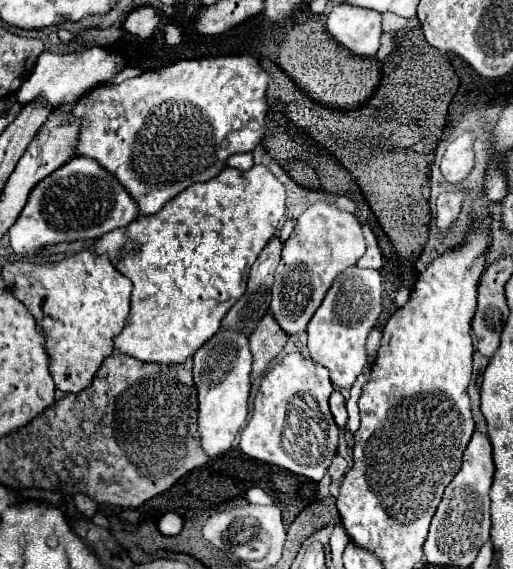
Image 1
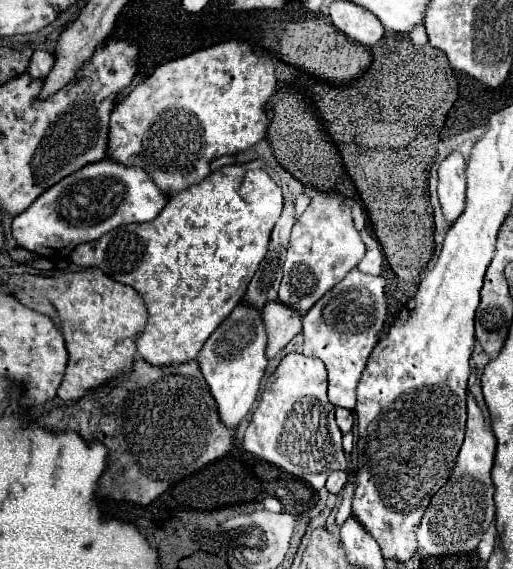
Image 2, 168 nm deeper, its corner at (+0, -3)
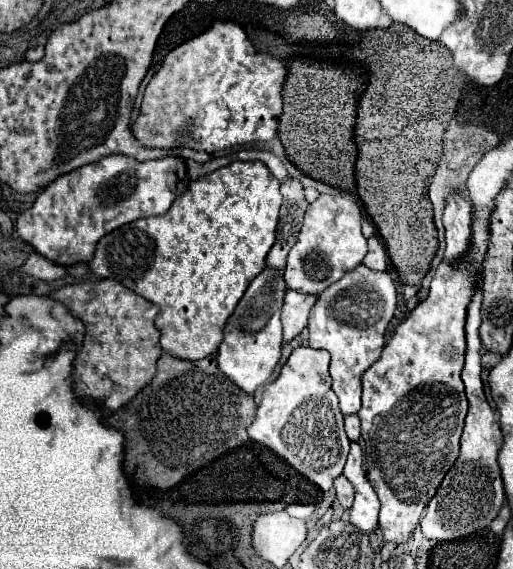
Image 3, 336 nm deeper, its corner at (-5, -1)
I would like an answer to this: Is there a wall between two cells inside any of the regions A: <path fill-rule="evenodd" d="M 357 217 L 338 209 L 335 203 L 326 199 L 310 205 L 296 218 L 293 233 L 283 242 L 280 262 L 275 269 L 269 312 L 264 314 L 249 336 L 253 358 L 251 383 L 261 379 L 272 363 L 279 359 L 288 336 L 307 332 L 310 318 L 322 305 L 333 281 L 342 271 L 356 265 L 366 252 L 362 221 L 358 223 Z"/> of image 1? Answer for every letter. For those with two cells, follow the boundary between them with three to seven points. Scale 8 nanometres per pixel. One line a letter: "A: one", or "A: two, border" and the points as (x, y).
A: two, border (269, 311), (277, 324), (287, 336)

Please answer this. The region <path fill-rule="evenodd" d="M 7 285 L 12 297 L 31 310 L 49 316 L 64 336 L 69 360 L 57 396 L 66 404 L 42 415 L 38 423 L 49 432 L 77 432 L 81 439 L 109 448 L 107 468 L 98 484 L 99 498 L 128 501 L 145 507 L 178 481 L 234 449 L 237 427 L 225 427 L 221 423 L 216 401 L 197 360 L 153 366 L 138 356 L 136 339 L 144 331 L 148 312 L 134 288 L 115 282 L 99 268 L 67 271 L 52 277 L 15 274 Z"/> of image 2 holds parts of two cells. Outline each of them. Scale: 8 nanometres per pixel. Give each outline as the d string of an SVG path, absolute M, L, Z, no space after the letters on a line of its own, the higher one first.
M85 268L81 272L67 271L60 276L52 277L15 274L9 278L7 285L12 297L16 297L31 310L49 316L64 336L69 360L57 390L57 396L62 401L75 402L89 391L110 383L112 379L117 379L121 373L132 372L133 362L138 357L136 339L142 335L148 318L144 300L134 288L115 282L99 268Z
M138 356L133 362L132 372L129 372L128 374L121 373L117 379L112 379L110 383L105 384L102 387L97 387L93 389L93 391L89 391L84 397L79 398L79 400L75 402L66 403L62 407L53 408L50 412L42 415L42 417L38 419L38 423L49 432L77 432L81 439L87 440L89 443L101 443L102 445L105 445L105 447L109 448L107 468L104 469L104 472L100 477L97 495L99 498L102 498L102 500L128 501L135 503L136 505L141 505L142 507L151 504L155 498L158 498L158 496L160 496L163 492L166 492L166 490L170 487L176 485L178 481L182 481L183 478L187 478L187 476L190 476L192 473L196 473L196 471L201 470L202 467L210 464L211 462L221 459L224 455L231 452L231 450L236 446L234 437L237 427L225 427L225 424L221 423L221 419L217 411L216 401L213 400L210 387L208 387L208 384L206 383L204 375L202 375L200 365L198 365L197 360L179 364L153 366L153 364L146 362L146 360Z

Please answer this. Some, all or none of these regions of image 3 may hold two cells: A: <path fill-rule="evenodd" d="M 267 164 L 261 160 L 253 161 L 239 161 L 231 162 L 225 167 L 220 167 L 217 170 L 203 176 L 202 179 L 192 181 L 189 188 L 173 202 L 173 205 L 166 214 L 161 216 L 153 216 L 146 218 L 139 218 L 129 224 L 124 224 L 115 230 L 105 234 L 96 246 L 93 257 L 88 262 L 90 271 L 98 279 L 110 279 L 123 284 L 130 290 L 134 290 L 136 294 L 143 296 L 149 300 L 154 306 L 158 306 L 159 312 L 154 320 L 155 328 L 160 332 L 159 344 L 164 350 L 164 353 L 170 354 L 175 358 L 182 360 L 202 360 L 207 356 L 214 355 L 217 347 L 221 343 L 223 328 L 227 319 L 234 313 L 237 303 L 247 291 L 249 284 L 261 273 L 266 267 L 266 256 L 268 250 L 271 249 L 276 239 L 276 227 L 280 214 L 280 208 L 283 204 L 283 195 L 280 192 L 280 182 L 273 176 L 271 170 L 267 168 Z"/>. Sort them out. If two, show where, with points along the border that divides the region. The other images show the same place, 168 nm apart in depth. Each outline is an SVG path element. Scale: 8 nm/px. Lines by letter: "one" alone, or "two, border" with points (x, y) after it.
A: one

